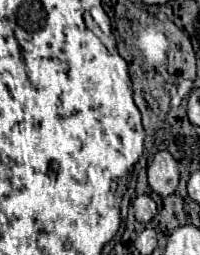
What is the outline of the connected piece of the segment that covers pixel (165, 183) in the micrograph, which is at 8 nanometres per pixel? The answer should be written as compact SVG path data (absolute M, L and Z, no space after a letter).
M157 151L147 169L147 179L157 195L171 195L179 185L177 161L169 151Z

